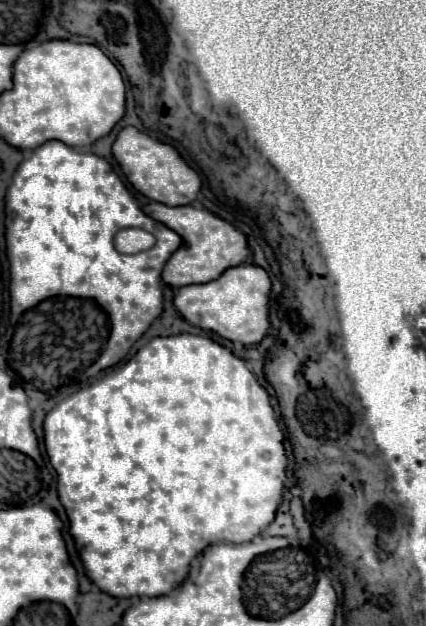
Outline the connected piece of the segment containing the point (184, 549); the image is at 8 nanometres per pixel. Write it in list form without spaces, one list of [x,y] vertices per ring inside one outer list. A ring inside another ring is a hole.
[[[181,333],[181,335],[171,335],[171,337],[155,337],[151,339],[145,347],[141,347],[134,356],[127,361],[122,362],[110,369],[103,372],[102,378],[99,381],[95,381],[93,385],[85,387],[85,389],[79,389],[77,393],[69,395],[67,399],[63,399],[55,409],[51,409],[45,417],[45,423],[43,423],[43,429],[45,429],[45,447],[47,447],[47,455],[49,455],[49,461],[51,465],[55,467],[57,471],[57,489],[59,489],[59,499],[69,515],[69,521],[71,521],[71,527],[69,527],[69,533],[73,535],[75,543],[77,543],[77,549],[81,553],[81,559],[83,559],[83,565],[87,569],[87,575],[91,577],[91,581],[95,585],[99,585],[103,591],[107,591],[109,595],[113,597],[157,597],[157,595],[165,595],[169,593],[171,589],[179,587],[179,583],[183,583],[183,579],[187,579],[189,571],[191,571],[191,561],[209,545],[213,543],[245,543],[245,541],[251,541],[255,535],[259,535],[273,519],[275,519],[275,513],[277,513],[277,507],[281,503],[281,497],[283,497],[283,485],[285,485],[285,471],[287,471],[287,453],[285,453],[285,447],[283,447],[283,433],[279,429],[279,423],[275,419],[275,411],[269,403],[269,393],[265,391],[265,387],[261,387],[257,383],[257,377],[247,369],[245,361],[235,357],[227,347],[219,345],[217,341],[213,341],[211,337],[205,337],[205,335],[191,335],[191,333]]]

